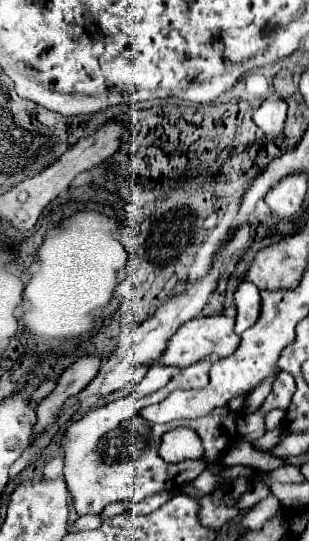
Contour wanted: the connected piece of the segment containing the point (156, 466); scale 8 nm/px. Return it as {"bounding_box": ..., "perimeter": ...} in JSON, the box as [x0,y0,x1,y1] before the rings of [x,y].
{"bounding_box":[62,357,212,515],"perimeter":[[[206,357],[196,365],[182,369],[178,375],[170,379],[166,387],[158,389],[156,393],[148,397],[136,397],[134,393],[130,393],[128,397],[92,409],[90,413],[86,413],[82,419],[74,421],[66,429],[62,473],[64,473],[68,493],[72,497],[72,507],[78,515],[96,515],[108,503],[116,503],[116,501],[140,503],[142,499],[154,493],[172,491],[174,487],[192,483],[202,473],[202,469],[206,469],[204,461],[184,461],[178,465],[170,465],[162,461],[158,455],[160,437],[166,431],[174,429],[176,425],[148,423],[140,417],[140,411],[146,405],[164,401],[164,397],[168,397],[176,389],[206,387],[210,365],[212,365],[212,357]]]}

